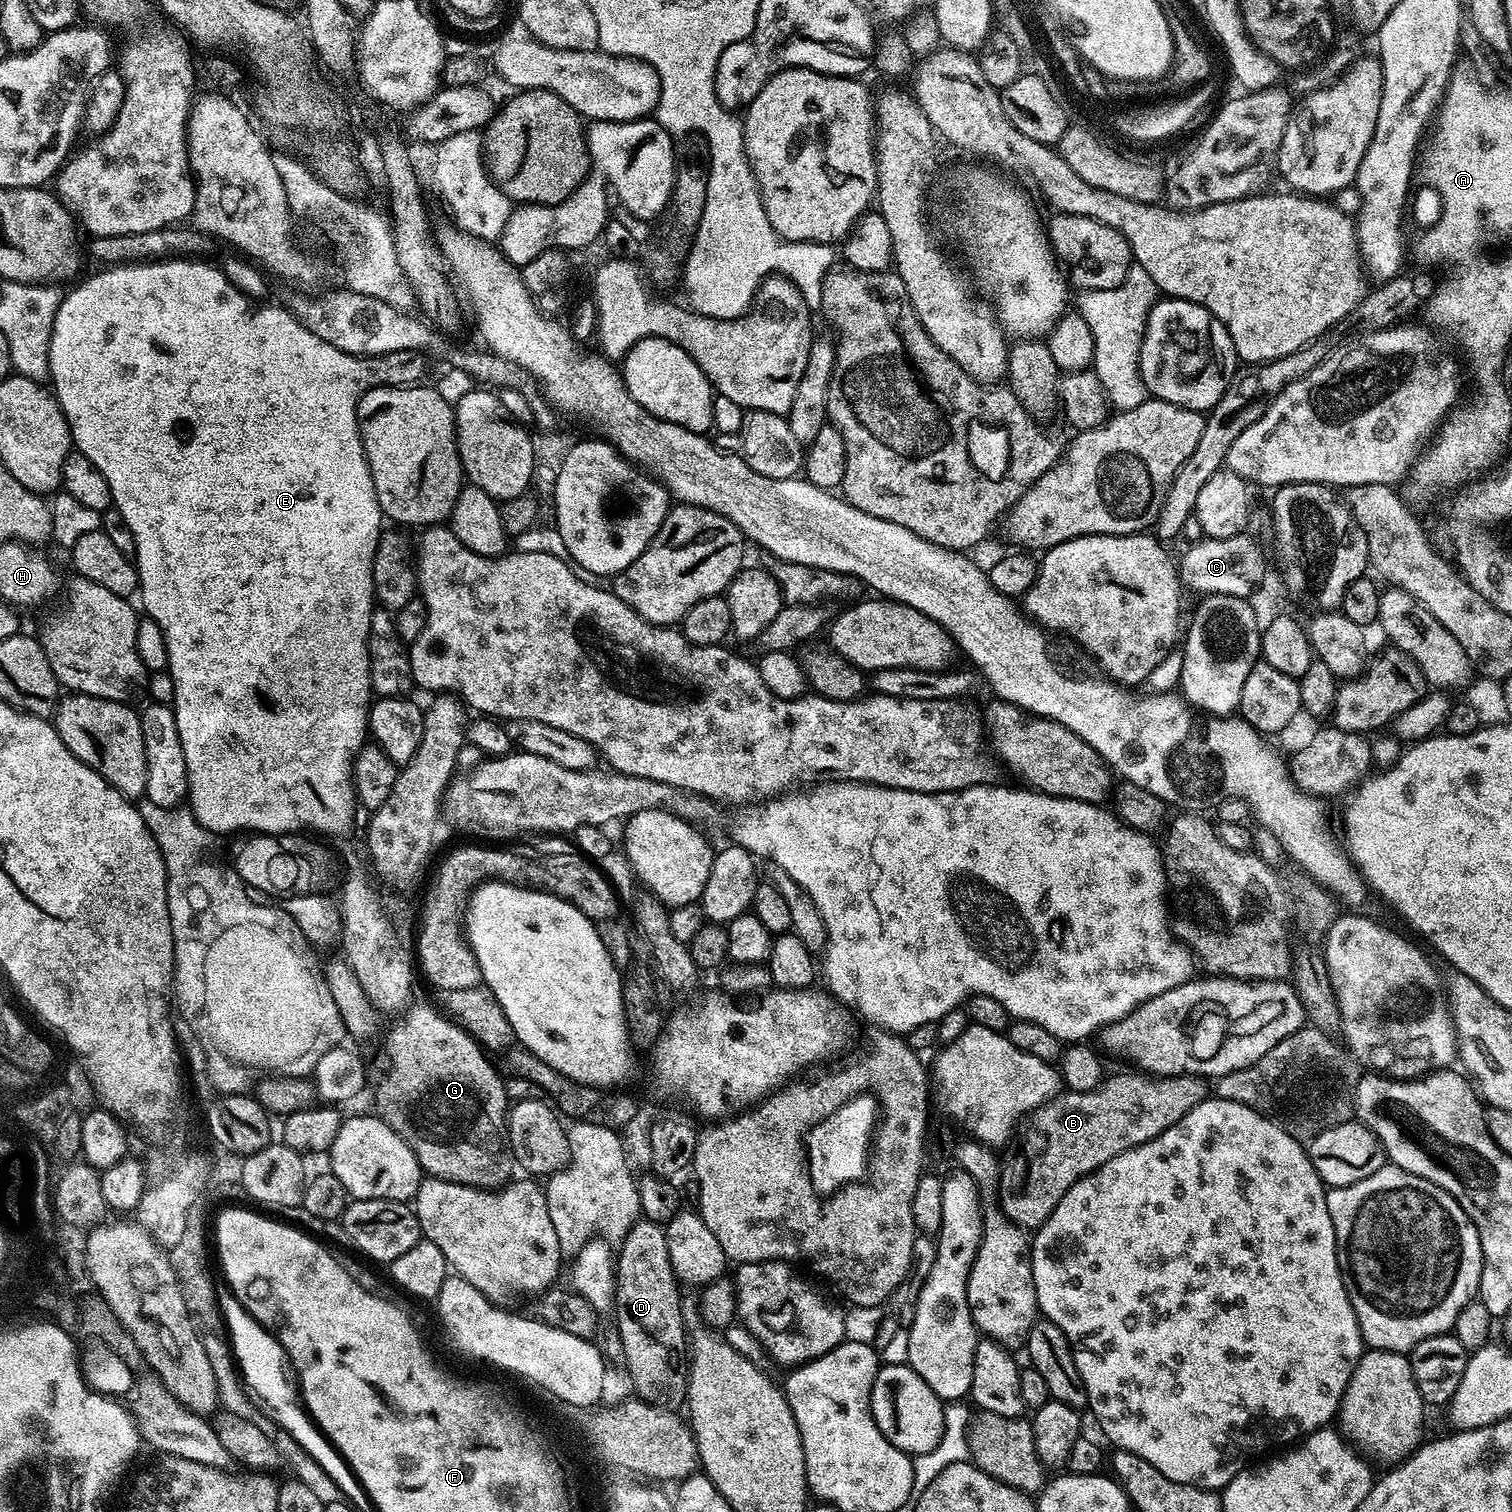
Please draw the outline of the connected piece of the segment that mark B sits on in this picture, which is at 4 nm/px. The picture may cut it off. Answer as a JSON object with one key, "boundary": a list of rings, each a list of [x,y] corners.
{"boundary":[[[1136,1070],[1128,1071],[1132,1072],[1109,1075],[1104,1083],[1089,1092],[1065,1091],[1057,1094],[1031,1113],[1027,1121],[1028,1129],[1024,1132],[1024,1164],[1028,1167],[1028,1173],[1024,1176],[1024,1189],[1009,1200],[1007,1197],[1002,1204],[1004,1212],[1021,1228],[1039,1228],[1046,1222],[1054,1206],[1058,1206],[1062,1194],[1066,1194],[1066,1190],[1070,1190],[1074,1182],[1090,1175],[1095,1168],[1101,1168],[1103,1164],[1110,1162],[1110,1158],[1162,1134],[1162,1130],[1174,1126],[1174,1122],[1178,1122],[1182,1114],[1194,1110],[1194,1106],[1198,1106],[1210,1096],[1209,1081],[1200,1075],[1154,1076],[1141,1074]]]}

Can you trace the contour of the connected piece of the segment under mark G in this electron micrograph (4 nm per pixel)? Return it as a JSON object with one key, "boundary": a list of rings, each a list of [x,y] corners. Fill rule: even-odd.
{"boundary":[[[414,1008],[388,1036],[392,1073],[376,1092],[375,1111],[414,1150],[429,1177],[499,1190],[514,1176],[506,1127],[510,1092],[505,1077],[484,1057],[485,1049],[443,1011]]]}

